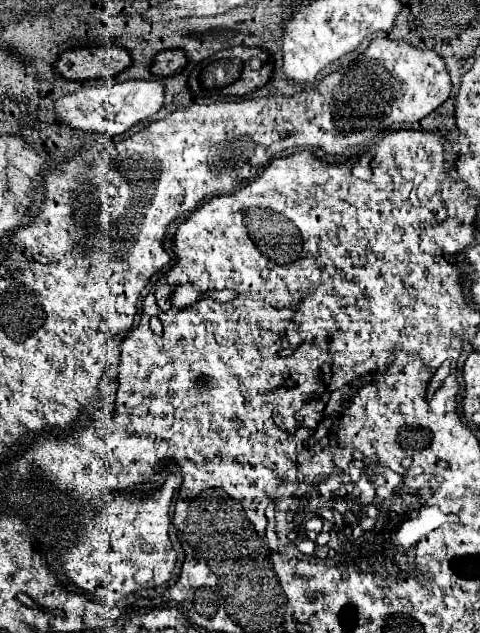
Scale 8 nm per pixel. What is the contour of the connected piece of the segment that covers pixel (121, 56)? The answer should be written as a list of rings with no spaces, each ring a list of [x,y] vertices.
[[[95,46],[63,52],[57,60],[57,72],[71,80],[113,78],[131,64],[131,54],[121,46]]]

